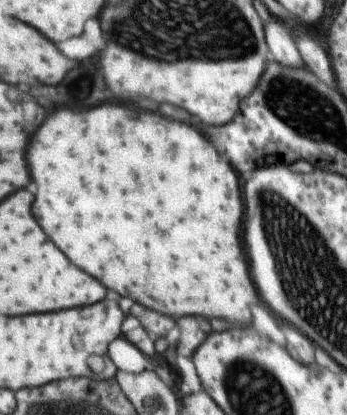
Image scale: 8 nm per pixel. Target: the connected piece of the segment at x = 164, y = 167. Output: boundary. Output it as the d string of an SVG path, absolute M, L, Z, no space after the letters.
M101 105L89 111L71 111L71 109L57 109L53 111L45 125L33 135L33 145L29 145L29 169L33 169L33 181L37 185L37 205L33 205L33 213L37 213L37 221L41 227L65 253L69 259L85 273L105 281L109 289L131 295L145 307L157 309L167 315L183 317L183 315L205 315L205 317L221 317L235 325L249 325L251 321L251 303L257 301L257 293L249 281L245 255L241 249L241 193L235 171L229 163L219 157L219 153L211 147L211 143L191 125L173 121L173 117L163 117L159 113L149 111L135 111L133 105Z

